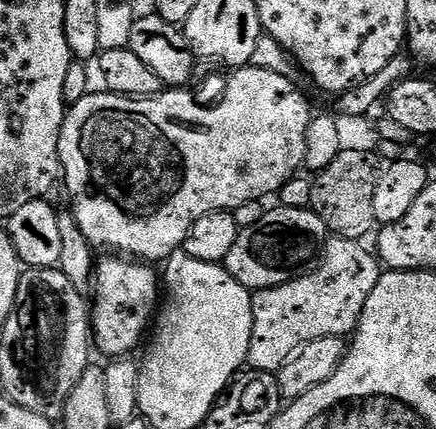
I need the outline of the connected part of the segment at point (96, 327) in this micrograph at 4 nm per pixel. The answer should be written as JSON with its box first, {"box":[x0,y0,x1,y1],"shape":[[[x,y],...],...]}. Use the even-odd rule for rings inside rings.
{"box":[90,255,160,359],"shape":[[[106,255],[97,262],[92,274],[94,285],[94,301],[92,297],[92,312],[90,315],[90,328],[92,330],[92,345],[107,359],[122,359],[125,353],[130,353],[143,341],[148,333],[148,326],[155,320],[156,310],[160,305],[160,277],[153,273],[151,266],[139,263],[134,259],[123,259],[118,255]]]}

